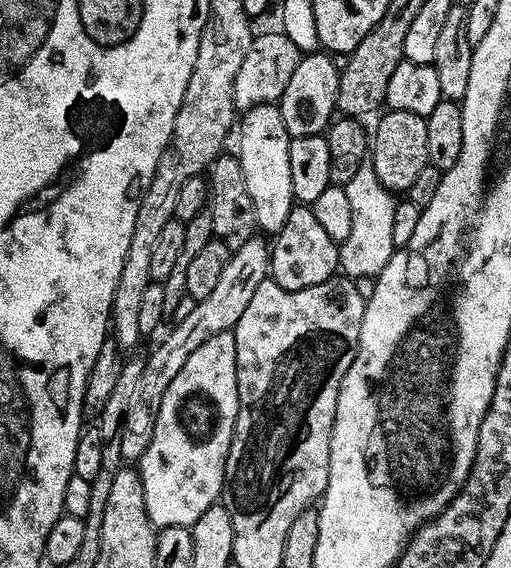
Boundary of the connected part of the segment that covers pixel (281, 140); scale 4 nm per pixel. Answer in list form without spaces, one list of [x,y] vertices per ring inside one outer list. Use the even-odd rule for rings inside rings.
[[[258,104],[246,109],[238,121],[237,136],[238,132],[237,155],[245,174],[245,186],[249,186],[249,198],[253,198],[258,231],[274,234],[281,230],[281,226],[285,226],[285,218],[289,218],[296,203],[293,181],[289,175],[289,146],[292,136],[289,130],[285,130],[285,118],[281,118],[281,110],[275,104]]]

